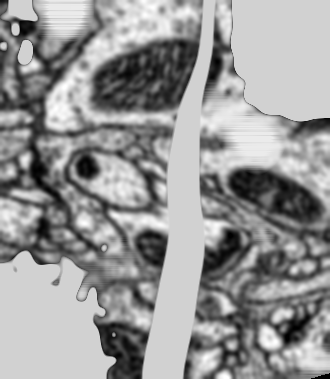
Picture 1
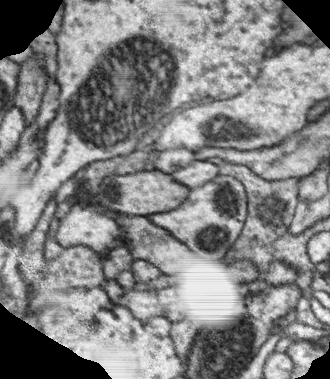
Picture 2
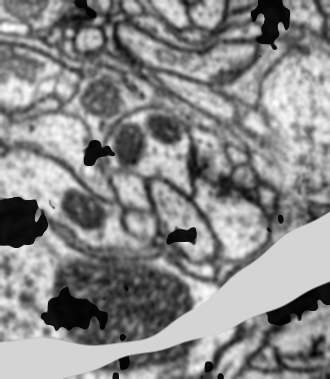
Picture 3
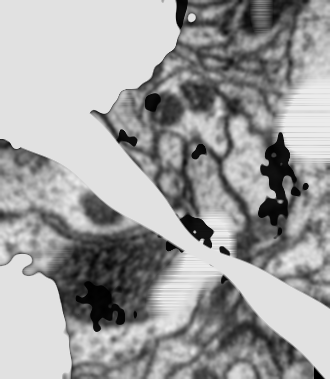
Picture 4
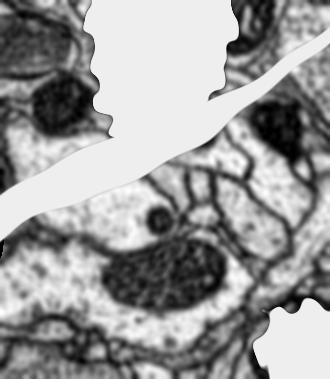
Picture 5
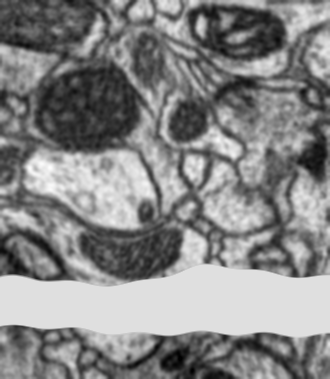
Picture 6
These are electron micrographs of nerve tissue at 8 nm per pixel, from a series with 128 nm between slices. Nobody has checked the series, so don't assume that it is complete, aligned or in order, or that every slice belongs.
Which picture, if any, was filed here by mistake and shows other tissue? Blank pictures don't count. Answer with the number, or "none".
none

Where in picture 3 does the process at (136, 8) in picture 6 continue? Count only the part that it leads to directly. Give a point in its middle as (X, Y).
(223, 58)

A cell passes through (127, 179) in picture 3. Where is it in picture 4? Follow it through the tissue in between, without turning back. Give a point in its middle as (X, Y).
(172, 153)

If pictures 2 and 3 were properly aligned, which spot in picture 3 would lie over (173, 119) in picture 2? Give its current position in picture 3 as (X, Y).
(99, 245)

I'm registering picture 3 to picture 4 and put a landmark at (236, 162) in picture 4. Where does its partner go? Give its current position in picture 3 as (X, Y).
(215, 202)

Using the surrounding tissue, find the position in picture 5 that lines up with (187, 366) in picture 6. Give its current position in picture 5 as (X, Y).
(232, 350)

